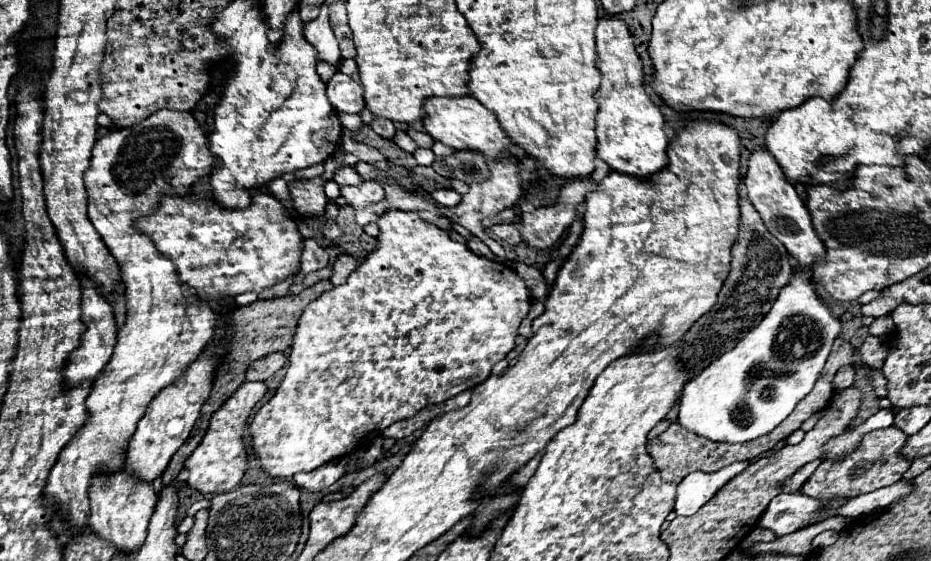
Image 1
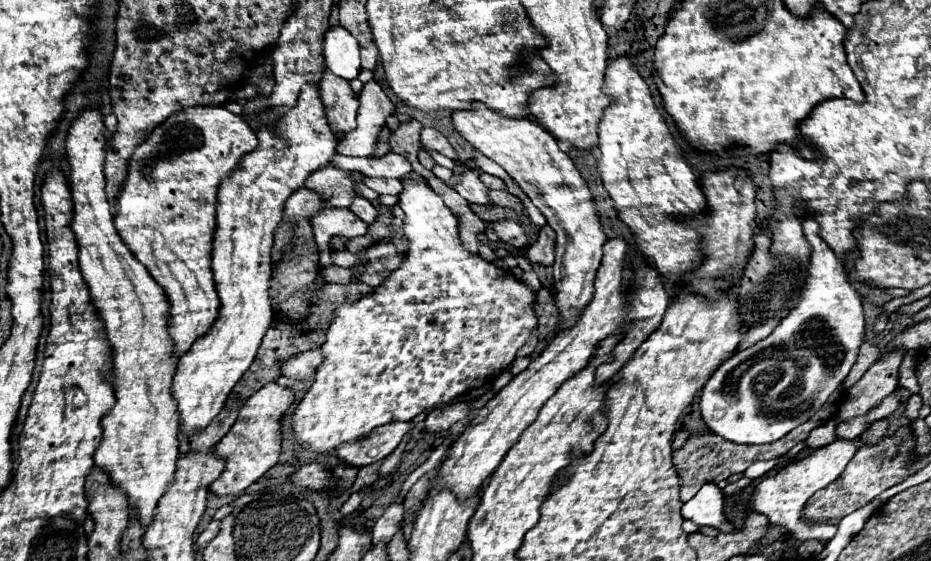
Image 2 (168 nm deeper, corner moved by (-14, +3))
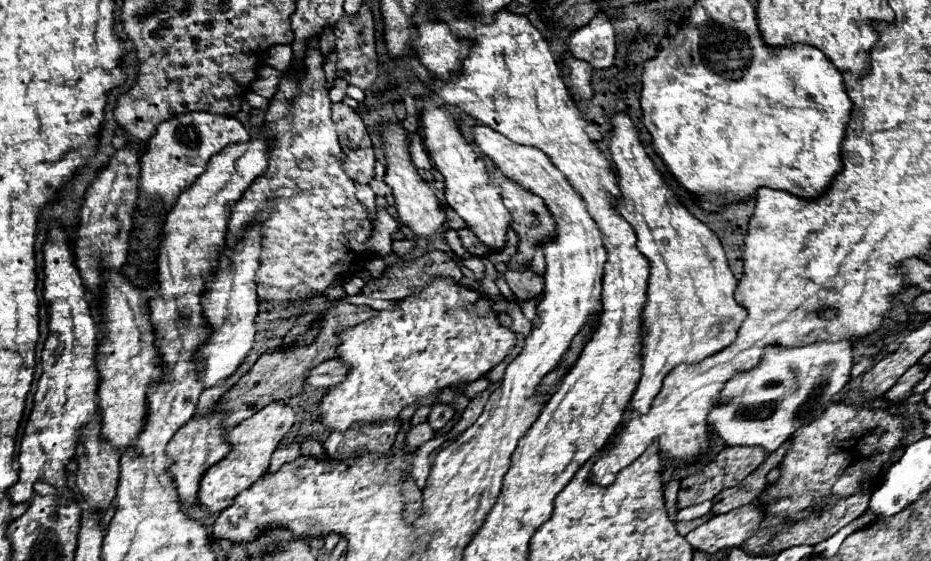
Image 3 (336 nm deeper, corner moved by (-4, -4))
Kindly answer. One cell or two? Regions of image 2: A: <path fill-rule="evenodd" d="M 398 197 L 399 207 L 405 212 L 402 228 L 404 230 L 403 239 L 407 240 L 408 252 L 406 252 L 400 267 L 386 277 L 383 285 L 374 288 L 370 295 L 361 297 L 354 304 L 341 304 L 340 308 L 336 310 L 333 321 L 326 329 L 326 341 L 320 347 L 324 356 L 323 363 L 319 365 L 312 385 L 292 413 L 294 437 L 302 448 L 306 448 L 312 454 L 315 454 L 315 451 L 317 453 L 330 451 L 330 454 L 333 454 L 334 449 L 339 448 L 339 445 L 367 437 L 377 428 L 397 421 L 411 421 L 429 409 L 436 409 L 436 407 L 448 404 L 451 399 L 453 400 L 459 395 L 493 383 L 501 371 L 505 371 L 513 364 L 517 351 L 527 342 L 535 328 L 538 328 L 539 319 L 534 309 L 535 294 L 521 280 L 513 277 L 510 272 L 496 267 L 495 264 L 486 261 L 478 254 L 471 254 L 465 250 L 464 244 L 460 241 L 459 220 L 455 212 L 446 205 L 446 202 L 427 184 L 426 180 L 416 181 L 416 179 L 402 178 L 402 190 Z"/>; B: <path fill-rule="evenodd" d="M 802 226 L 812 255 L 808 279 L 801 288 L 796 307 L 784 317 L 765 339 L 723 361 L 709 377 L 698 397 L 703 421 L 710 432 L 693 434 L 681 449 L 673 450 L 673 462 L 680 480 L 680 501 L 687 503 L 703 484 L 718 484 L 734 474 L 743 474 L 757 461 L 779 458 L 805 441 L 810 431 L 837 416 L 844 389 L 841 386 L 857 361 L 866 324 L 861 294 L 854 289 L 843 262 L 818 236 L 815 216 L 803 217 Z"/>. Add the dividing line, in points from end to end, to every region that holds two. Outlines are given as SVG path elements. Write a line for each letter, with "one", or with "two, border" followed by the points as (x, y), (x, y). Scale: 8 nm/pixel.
A: one
B: two, border (840, 386), (813, 416), (781, 438), (771, 442), (733, 442), (715, 432), (710, 432)

